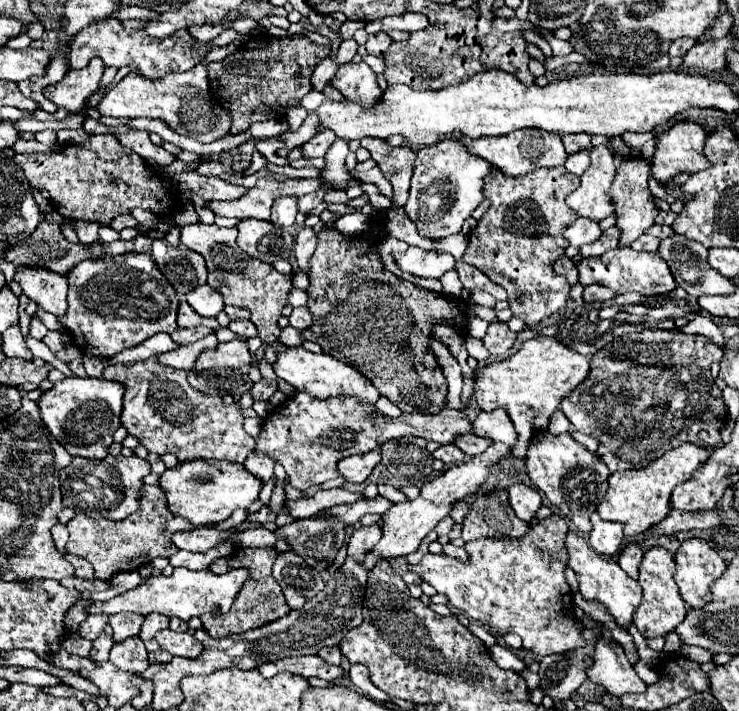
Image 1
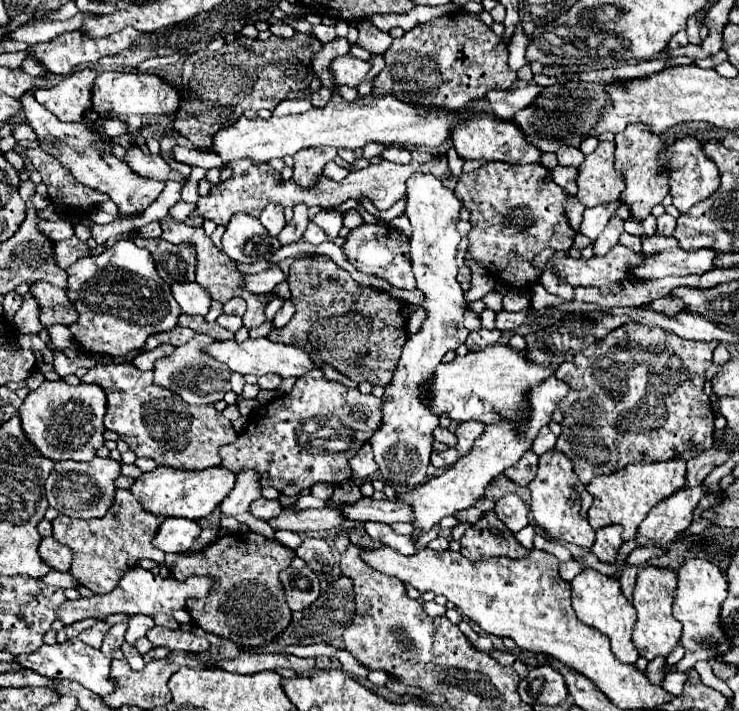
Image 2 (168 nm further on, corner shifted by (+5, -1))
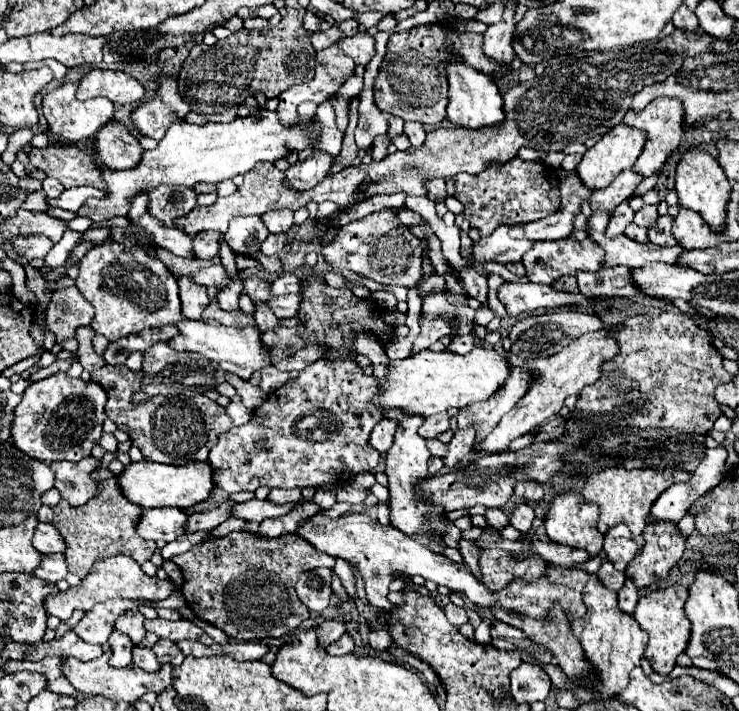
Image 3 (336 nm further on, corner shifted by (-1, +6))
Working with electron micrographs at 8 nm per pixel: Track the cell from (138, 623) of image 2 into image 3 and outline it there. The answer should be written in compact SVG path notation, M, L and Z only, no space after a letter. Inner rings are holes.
M127 610L125 614L121 614L121 616L117 618L115 628L121 630L123 634L127 634L133 644L141 644L141 640L143 640L145 634L147 634L147 630L143 628L143 622L145 622L145 618L143 618L141 612L131 612L131 610Z

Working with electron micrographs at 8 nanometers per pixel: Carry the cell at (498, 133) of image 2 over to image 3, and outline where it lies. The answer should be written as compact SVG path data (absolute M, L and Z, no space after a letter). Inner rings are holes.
M449 56L447 58L447 82L449 82L449 106L447 106L447 120L453 124L453 126L461 126L461 128L471 128L471 130L477 130L481 126L489 126L489 124L497 124L505 118L505 112L503 112L503 98L497 90L497 84L495 80L457 60L455 56Z

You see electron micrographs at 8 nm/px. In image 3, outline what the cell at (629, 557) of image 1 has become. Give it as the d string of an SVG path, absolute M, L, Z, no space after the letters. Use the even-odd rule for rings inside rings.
M627 578L625 584L623 584L623 588L617 592L617 602L619 602L621 612L625 612L625 614L633 614L637 600L639 600L639 590L637 590L635 584Z

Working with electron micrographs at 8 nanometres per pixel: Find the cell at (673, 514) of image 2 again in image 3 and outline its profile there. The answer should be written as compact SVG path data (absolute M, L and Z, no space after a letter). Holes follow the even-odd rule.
M647 524L643 538L645 546L641 554L637 554L629 564L629 570L625 570L627 578L633 580L637 590L651 588L667 580L669 570L679 562L685 550L685 538L677 532L675 524Z

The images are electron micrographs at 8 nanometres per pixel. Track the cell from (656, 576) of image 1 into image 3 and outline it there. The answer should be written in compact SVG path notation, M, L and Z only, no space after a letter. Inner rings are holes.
M675 584L665 590L653 590L647 596L639 598L637 608L633 612L635 622L639 622L639 626L649 634L649 646L645 650L645 658L653 666L653 672L657 672L661 676L667 676L675 668L677 656L685 650L685 646L689 642L691 626L685 616L685 610L683 610L685 602L687 602L687 588Z

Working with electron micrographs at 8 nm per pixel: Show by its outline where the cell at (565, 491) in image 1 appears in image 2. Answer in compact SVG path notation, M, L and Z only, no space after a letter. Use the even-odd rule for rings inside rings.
M553 449L539 457L539 471L529 485L529 491L531 491L531 511L539 527L547 529L559 541L569 541L581 547L593 545L595 531L587 521L587 511L593 499L591 493L587 493L587 487L579 481L573 469L573 461L565 453Z

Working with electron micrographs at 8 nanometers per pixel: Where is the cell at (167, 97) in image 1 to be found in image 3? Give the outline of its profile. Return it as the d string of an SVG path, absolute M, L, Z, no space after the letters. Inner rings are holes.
M95 68L87 72L77 84L77 98L89 100L97 96L109 98L113 104L141 102L145 88L129 74Z

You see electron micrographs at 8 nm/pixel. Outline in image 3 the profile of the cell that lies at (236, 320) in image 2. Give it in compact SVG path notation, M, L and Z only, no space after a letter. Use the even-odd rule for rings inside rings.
M231 282L229 286L225 286L219 296L217 302L223 310L237 310L239 308L239 292L241 292L241 282Z

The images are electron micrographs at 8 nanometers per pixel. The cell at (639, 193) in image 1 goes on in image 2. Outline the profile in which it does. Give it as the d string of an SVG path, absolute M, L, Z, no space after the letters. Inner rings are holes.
M629 125L623 133L615 135L615 169L625 179L625 191L621 193L621 203L629 205L629 215L643 221L651 215L651 209L665 199L669 193L667 173L659 173L657 153L663 151L665 143L659 135L653 135L645 125Z

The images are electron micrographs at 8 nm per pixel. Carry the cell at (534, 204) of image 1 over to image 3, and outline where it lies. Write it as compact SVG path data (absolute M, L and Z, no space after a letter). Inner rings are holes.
M513 158L505 164L493 164L481 174L457 174L455 176L455 194L463 206L463 216L471 222L473 228L479 228L481 236L491 234L501 224L521 224L541 220L551 216L561 206L559 182L547 164L525 162Z

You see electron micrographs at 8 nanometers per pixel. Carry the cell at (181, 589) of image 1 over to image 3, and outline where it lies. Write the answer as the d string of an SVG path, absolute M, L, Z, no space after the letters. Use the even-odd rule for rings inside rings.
M113 556L113 558L103 558L101 562L93 564L93 570L87 578L81 580L81 586L71 586L65 592L57 592L55 596L51 594L49 598L45 598L45 612L49 612L51 616L57 616L59 620L67 620L73 610L91 610L97 602L109 600L109 598L127 598L127 600L139 600L139 598L147 598L147 600L163 600L167 596L171 596L175 584L171 580L159 580L159 578L149 578L143 574L141 566L131 560L129 556Z

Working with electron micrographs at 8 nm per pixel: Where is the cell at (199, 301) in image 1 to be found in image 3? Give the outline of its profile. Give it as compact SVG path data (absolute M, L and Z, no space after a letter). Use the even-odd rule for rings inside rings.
M179 278L179 298L181 298L181 314L189 320L199 320L201 312L209 304L207 288L195 284L191 278Z

